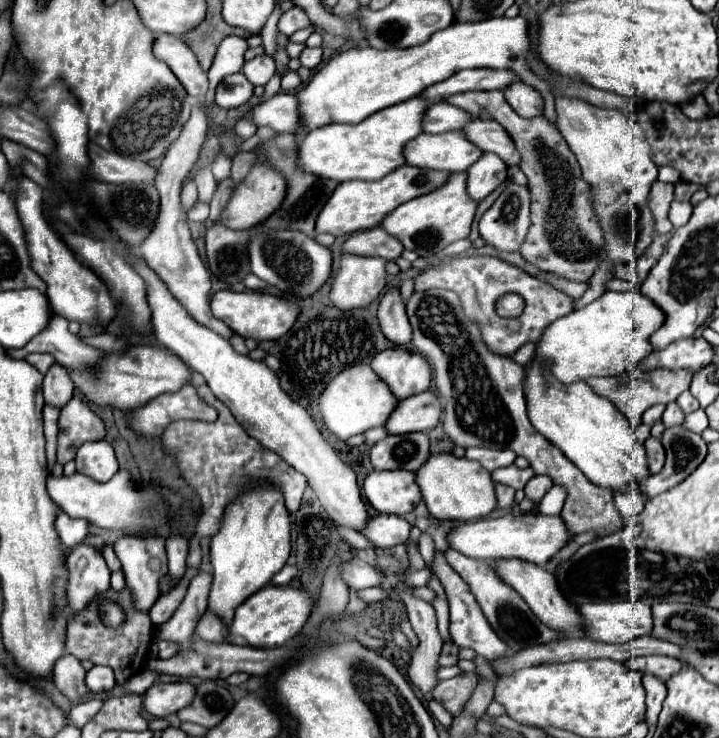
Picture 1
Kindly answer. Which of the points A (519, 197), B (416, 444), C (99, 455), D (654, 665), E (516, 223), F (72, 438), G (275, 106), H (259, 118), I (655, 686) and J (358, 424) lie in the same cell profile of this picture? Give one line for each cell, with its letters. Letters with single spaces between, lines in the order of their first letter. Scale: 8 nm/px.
A E
B
C
D
F
G H
I
J

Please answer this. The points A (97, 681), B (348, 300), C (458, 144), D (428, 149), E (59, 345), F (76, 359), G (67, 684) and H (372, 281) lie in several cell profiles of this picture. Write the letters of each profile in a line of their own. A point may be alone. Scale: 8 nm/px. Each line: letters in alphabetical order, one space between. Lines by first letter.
A
B H
C D
E F
G

